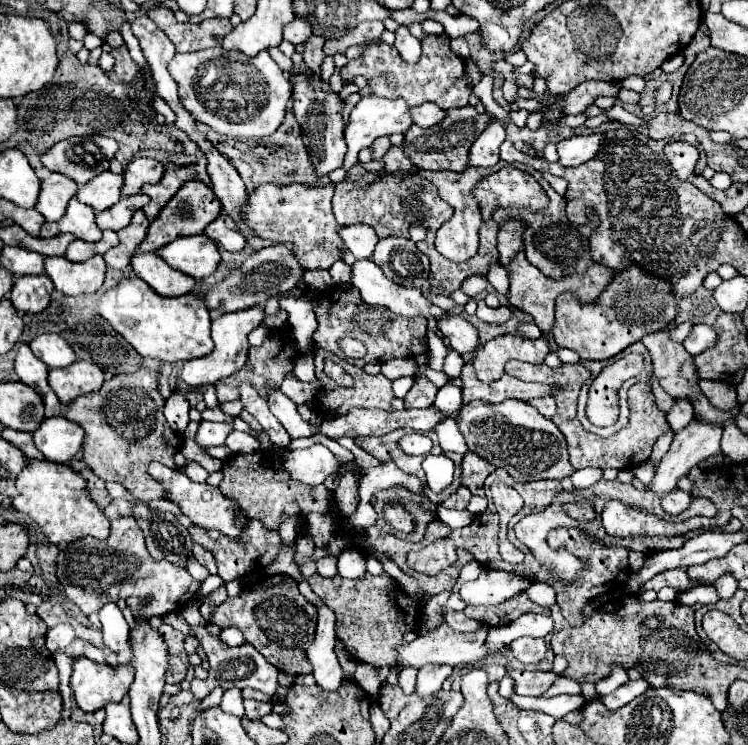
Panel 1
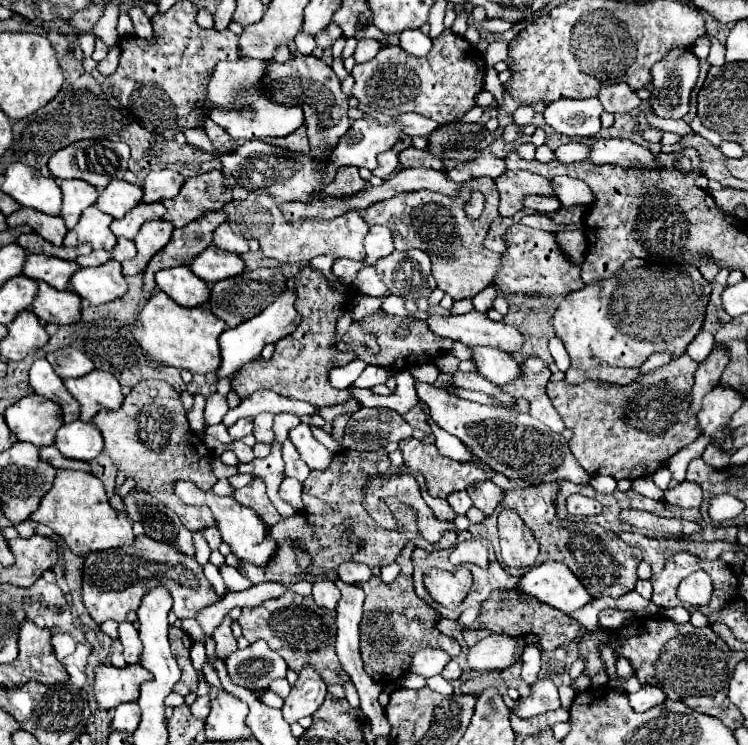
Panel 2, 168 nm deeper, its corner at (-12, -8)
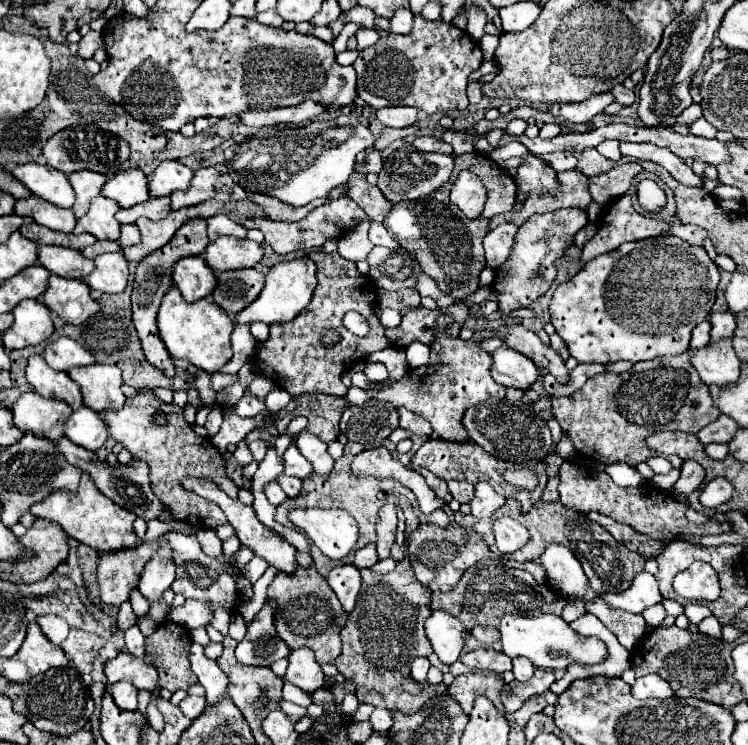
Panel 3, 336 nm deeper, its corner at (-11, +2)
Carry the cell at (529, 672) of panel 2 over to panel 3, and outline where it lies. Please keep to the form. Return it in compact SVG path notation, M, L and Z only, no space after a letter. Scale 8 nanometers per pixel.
M525 657L513 659L513 675L517 681L527 681L533 675L533 671L535 671L535 667Z

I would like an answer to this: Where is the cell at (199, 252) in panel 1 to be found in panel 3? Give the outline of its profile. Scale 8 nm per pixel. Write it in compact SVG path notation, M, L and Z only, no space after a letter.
M219 237L209 243L203 259L215 273L233 271L233 269L249 269L255 267L263 259L263 247L251 239L237 237Z

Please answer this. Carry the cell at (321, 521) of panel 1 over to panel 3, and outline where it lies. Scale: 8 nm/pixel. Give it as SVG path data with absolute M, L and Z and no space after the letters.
M281 473L281 475L275 477L275 481L287 493L287 497L297 497L299 491L301 491L301 479L297 479L297 477L289 477L289 475Z

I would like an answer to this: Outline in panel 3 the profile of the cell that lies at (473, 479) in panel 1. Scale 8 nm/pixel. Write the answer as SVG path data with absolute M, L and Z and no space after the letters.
M479 481L475 485L475 497L469 503L471 505L471 515L477 519L489 519L495 509L499 509L505 503L505 497L497 495L487 481Z

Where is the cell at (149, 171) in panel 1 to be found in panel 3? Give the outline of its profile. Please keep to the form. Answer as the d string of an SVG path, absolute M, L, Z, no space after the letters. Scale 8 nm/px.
M163 161L149 177L149 193L151 197L165 197L177 189L187 191L191 177L193 171L187 165L179 161Z

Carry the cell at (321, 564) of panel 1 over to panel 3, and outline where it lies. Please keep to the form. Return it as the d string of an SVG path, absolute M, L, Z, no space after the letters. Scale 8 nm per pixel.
M369 543L369 545L355 551L355 561L353 563L355 563L357 569L373 567L377 561L379 561L379 557L377 557L377 551L375 551L375 543Z

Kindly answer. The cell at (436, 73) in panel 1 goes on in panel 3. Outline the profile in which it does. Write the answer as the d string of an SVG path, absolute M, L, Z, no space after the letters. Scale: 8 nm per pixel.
M421 15L413 19L413 31L409 35L387 35L375 45L363 49L355 59L357 91L359 99L371 107L395 107L409 105L433 113L463 111L469 107L465 89L471 71L481 67L481 49L467 37L465 31L443 21L427 21Z

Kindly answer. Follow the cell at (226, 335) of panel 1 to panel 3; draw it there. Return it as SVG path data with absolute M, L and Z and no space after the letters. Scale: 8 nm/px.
M301 257L301 259L293 259L293 261L283 261L277 263L269 269L269 273L265 275L265 287L263 293L259 293L259 297L247 307L243 309L237 317L235 323L253 323L253 321L263 321L263 323L285 323L291 321L295 315L299 315L307 303L311 301L313 289L317 285L317 277L315 277L315 263L309 257Z

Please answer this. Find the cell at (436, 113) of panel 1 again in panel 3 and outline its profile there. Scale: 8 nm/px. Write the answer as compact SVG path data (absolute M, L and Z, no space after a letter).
M383 107L375 111L375 117L379 123L387 125L387 127L409 127L417 121L417 109L411 107Z

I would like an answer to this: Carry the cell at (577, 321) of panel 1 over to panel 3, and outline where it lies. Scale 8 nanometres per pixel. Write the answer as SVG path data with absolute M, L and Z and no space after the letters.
M659 235L653 241L623 243L619 249L585 263L575 277L555 289L549 305L551 323L579 363L605 365L621 359L637 363L663 355L679 355L689 349L695 325L711 313L719 279L719 269L709 259L707 251L699 245L689 245L679 237Z

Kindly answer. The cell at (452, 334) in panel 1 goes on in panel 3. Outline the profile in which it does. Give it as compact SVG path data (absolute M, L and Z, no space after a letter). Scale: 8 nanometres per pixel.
M499 347L491 353L493 365L491 365L491 377L503 385L527 391L539 377L539 369L535 363L529 361L529 357L523 357L519 351L513 351L509 347Z

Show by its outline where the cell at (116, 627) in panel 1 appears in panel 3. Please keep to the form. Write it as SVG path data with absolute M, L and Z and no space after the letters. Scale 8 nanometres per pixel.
M133 625L125 631L125 645L127 645L127 651L135 657L143 657L145 655L145 637L141 635L139 627Z

